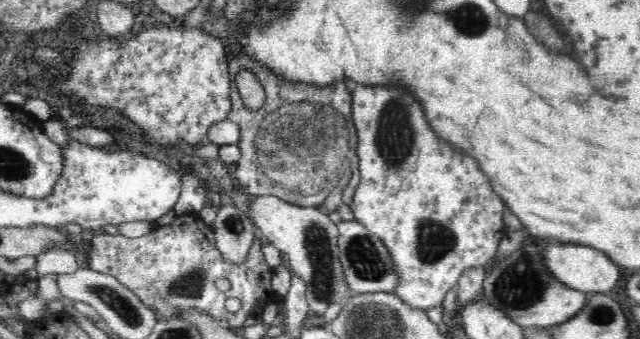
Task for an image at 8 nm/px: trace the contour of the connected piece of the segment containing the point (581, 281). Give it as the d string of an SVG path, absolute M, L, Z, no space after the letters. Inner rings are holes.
M549 244L545 250L543 262L549 269L549 274L553 275L559 282L583 293L607 292L617 286L621 278L621 268L615 266L603 252L587 246L557 246Z

